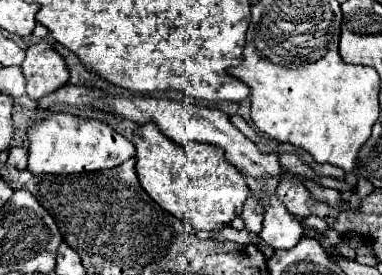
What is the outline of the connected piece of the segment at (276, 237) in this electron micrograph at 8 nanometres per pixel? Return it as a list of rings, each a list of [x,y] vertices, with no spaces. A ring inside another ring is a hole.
[[[259,194],[259,200],[265,206],[265,220],[261,230],[261,238],[265,240],[265,244],[273,250],[293,248],[303,236],[303,226],[299,224],[299,220],[285,208],[285,204],[275,194]]]

